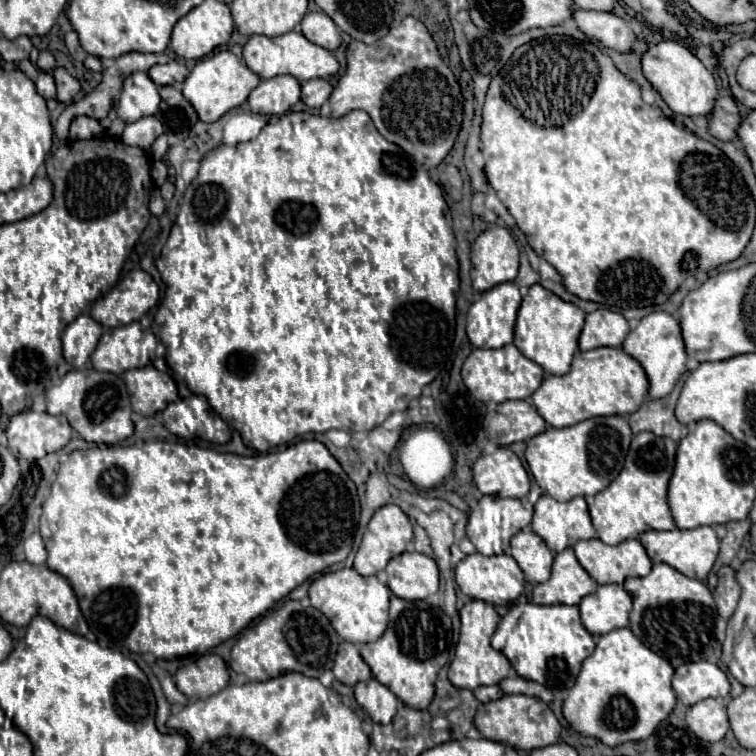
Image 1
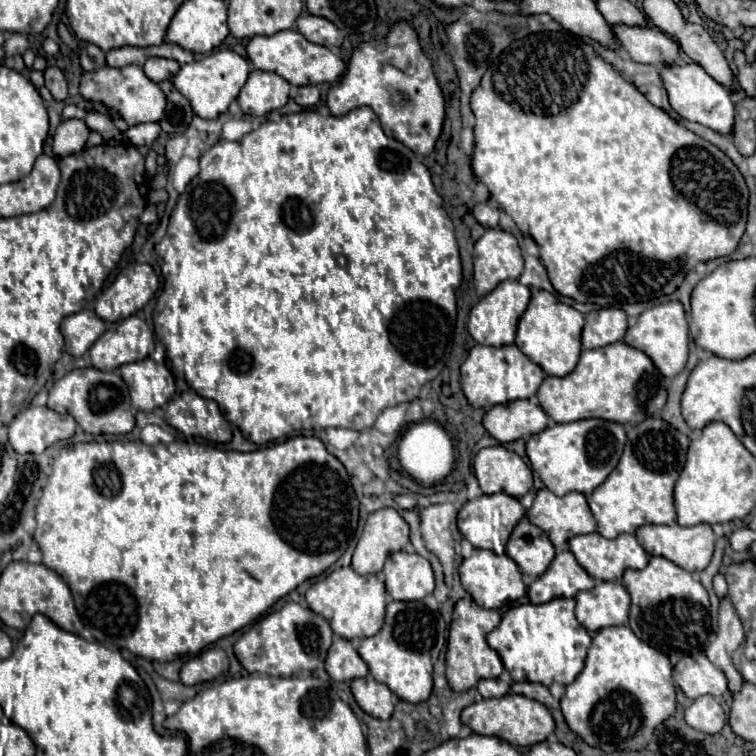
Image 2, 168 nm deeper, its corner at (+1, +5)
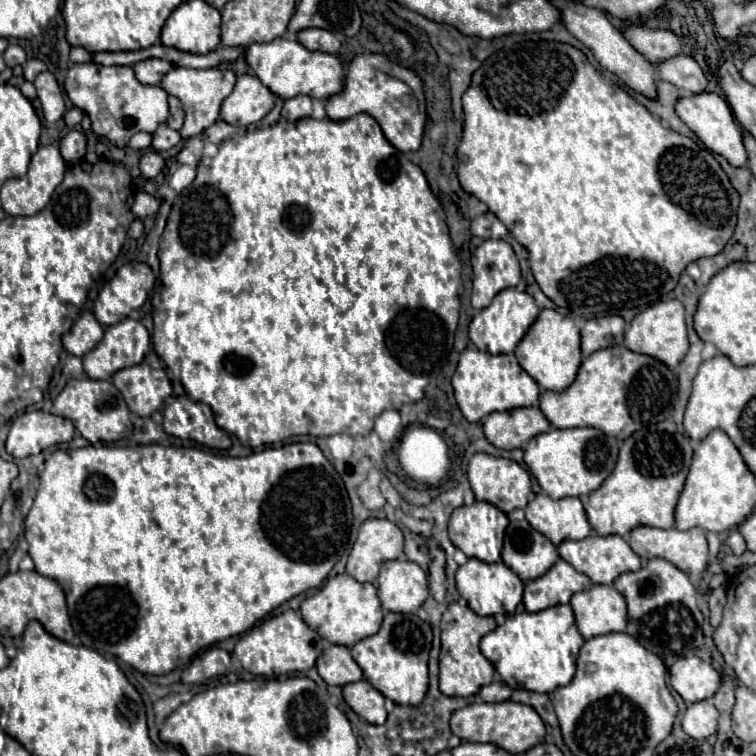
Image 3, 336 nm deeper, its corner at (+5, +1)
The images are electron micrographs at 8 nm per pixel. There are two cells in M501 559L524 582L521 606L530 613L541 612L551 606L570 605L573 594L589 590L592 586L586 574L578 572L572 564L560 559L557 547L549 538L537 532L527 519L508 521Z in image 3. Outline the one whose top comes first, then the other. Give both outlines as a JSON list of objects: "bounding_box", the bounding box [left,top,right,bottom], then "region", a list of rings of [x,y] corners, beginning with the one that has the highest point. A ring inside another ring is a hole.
[{"bounding_box":[501,520,560,583],"region":[[[525,520],[508,521],[501,559],[524,583],[544,576],[560,556],[557,547]]]},{"bounding_box":[521,559,591,613],"region":[[[560,559],[544,576],[524,583],[521,606],[523,610],[534,613],[551,606],[570,605],[573,594],[589,590],[591,586],[591,580],[586,574]]]}]

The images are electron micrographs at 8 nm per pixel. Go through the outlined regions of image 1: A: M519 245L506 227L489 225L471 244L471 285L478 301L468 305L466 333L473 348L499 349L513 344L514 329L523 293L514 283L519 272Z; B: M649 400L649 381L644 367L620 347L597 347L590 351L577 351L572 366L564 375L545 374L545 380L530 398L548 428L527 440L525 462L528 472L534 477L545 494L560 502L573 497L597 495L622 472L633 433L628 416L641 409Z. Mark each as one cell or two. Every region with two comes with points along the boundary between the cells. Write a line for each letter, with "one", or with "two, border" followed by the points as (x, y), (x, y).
A: two, border (513, 282), (501, 282), (478, 295)
B: two, border (626, 418), (618, 414), (601, 415), (586, 418), (570, 426), (548, 427)

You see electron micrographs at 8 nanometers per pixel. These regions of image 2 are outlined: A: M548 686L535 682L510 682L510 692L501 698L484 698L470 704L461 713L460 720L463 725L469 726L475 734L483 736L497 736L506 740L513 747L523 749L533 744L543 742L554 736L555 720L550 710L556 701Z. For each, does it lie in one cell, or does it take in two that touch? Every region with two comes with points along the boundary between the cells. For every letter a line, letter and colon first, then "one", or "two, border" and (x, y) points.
A: two, border (510, 691), (536, 699), (550, 709)

